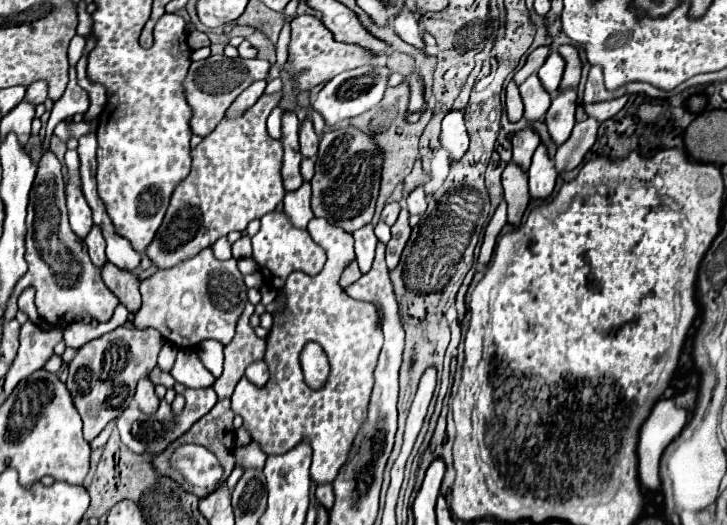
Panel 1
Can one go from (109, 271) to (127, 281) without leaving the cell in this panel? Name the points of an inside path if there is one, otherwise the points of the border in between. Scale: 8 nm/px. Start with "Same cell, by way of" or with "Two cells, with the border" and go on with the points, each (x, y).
Same cell, by way of (118, 276)

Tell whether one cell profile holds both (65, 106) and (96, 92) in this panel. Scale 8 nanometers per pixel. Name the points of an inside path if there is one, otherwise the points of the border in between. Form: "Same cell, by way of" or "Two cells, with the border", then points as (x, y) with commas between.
Two cells, with the border (76, 67), (78, 83), (89, 95), (89, 109), (84, 115)

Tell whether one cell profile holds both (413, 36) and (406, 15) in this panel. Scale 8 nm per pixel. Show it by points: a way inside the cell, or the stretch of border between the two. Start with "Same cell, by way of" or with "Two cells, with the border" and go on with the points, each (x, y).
Same cell, by way of (409, 26)

